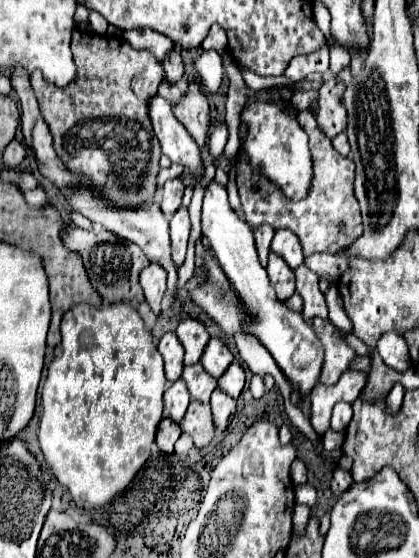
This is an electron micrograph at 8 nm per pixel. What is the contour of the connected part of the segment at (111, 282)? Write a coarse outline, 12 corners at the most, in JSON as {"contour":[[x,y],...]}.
{"contour":[[67,224],[67,250],[83,258],[105,300],[143,302],[149,258],[103,228]]}

